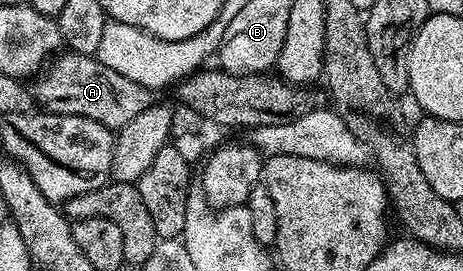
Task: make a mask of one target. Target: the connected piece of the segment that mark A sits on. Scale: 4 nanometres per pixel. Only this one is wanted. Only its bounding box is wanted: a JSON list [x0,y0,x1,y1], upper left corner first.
[32,51,156,131]

